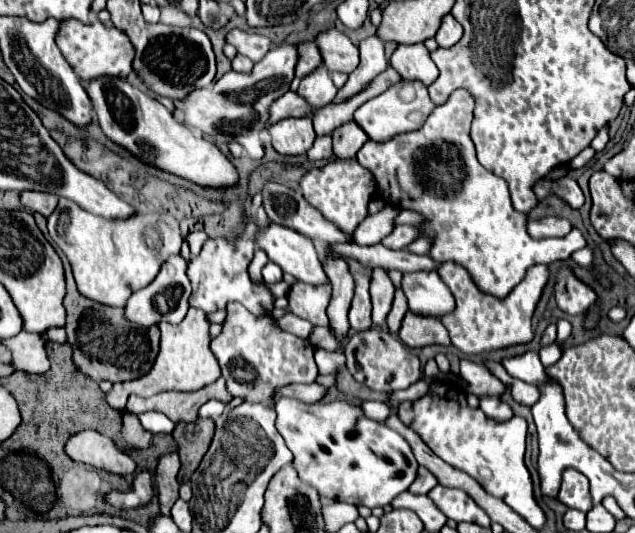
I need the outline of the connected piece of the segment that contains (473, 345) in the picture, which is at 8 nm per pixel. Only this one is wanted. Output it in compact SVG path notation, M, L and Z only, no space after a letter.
M444 262L440 266L438 274L442 276L442 280L446 282L446 286L452 290L452 294L456 298L456 310L452 314L444 316L442 324L450 332L452 344L458 350L462 350L466 356L508 348L514 344L528 344L534 338L530 320L532 320L532 312L536 308L536 302L542 294L542 288L548 280L548 268L546 266L532 266L528 270L526 278L510 292L510 296L506 300L498 300L494 296L480 292L472 284L468 272L454 262Z

